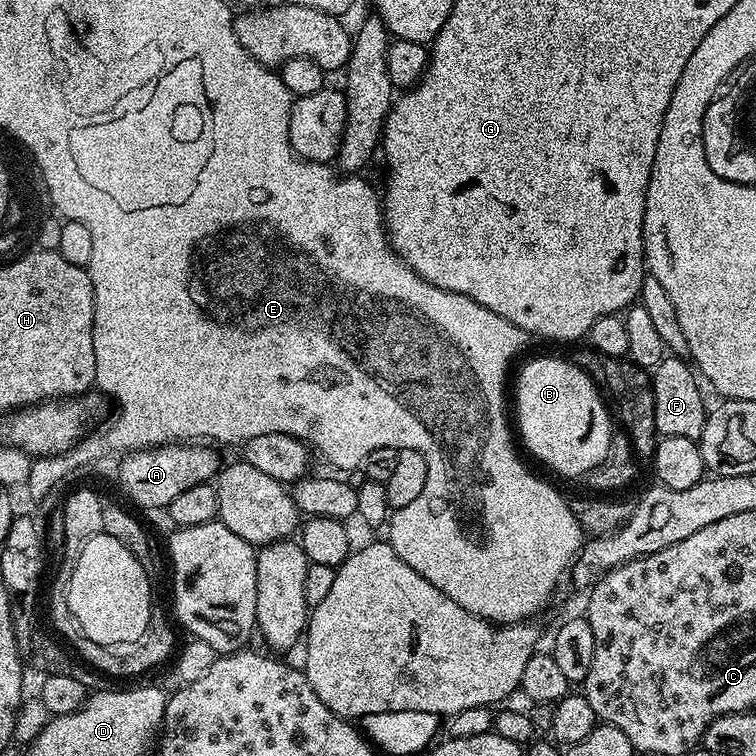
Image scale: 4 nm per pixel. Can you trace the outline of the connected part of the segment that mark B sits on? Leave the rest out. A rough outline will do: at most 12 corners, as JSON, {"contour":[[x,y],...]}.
{"contour":[[571,359],[516,380],[518,436],[564,476],[606,458],[614,421]]}

